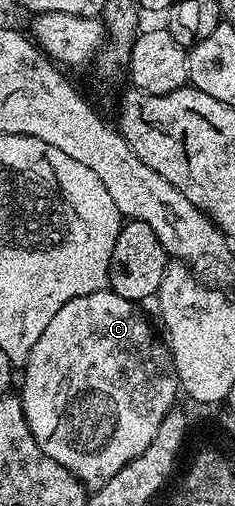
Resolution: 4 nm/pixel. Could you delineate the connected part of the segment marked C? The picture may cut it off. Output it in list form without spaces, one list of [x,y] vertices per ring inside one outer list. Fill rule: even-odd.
[[[111,290],[70,298],[50,318],[46,330],[42,330],[42,338],[34,342],[22,365],[24,381],[18,395],[34,442],[38,442],[46,458],[54,458],[58,466],[70,470],[88,490],[110,482],[122,466],[150,446],[154,434],[158,434],[158,426],[162,426],[162,418],[173,411],[176,392],[178,396],[172,353],[158,332],[156,337],[151,322],[140,308],[143,307],[137,301],[122,298]]]

